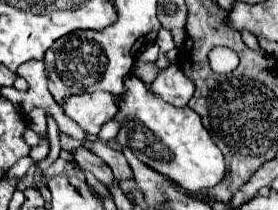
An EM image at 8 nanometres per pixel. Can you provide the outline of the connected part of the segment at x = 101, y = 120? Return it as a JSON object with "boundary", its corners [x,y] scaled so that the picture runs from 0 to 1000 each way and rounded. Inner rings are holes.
{"boundary":[[[335,438],[255,457],[219,495],[227,533],[270,571],[313,638],[349,648],[363,600],[421,533],[421,457],[399,438]]]}

